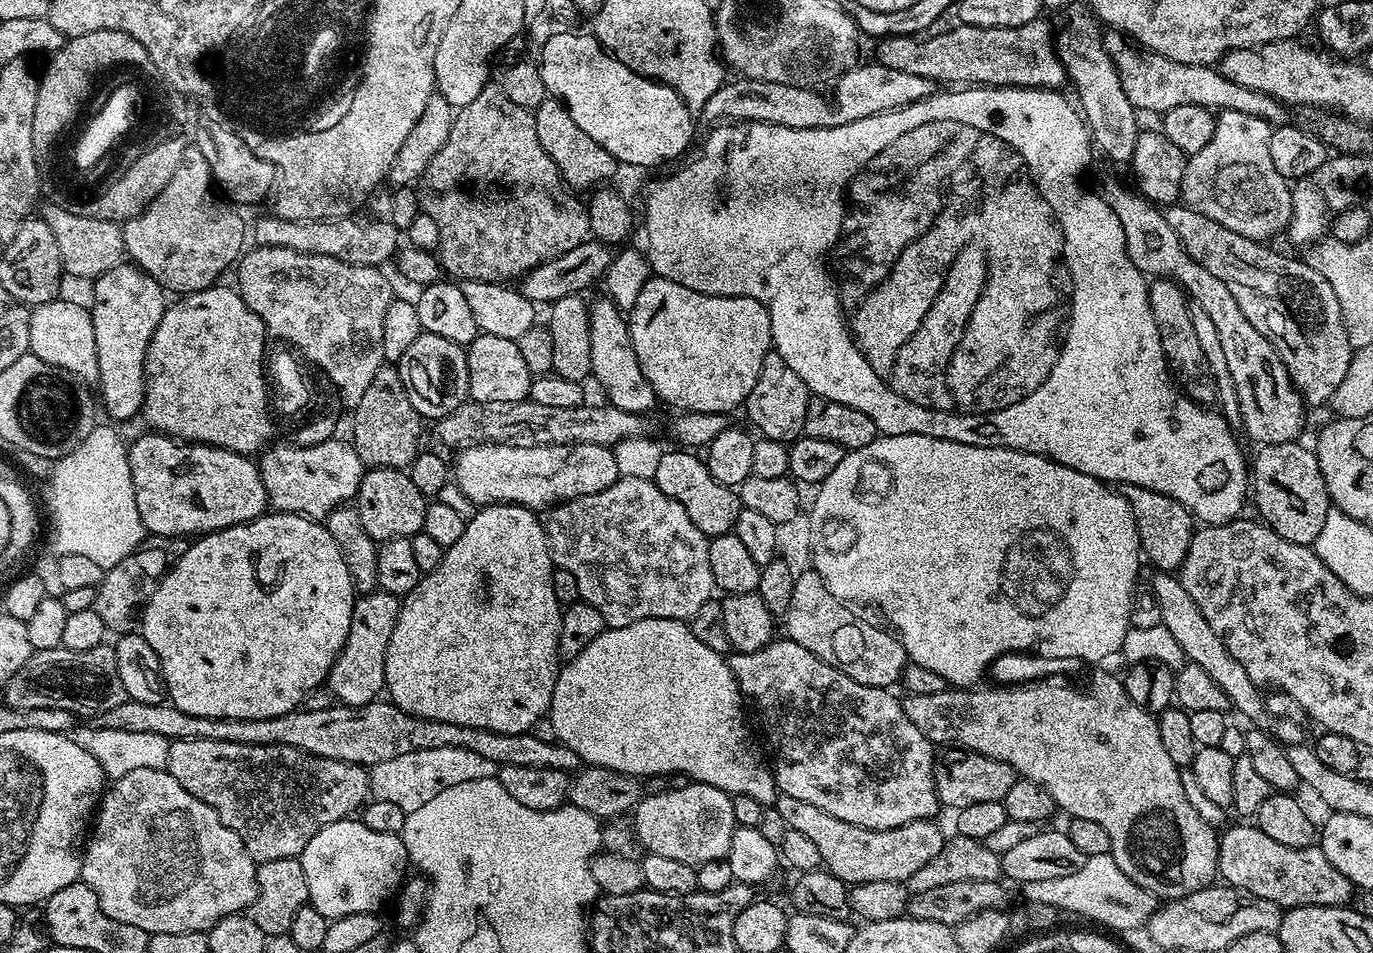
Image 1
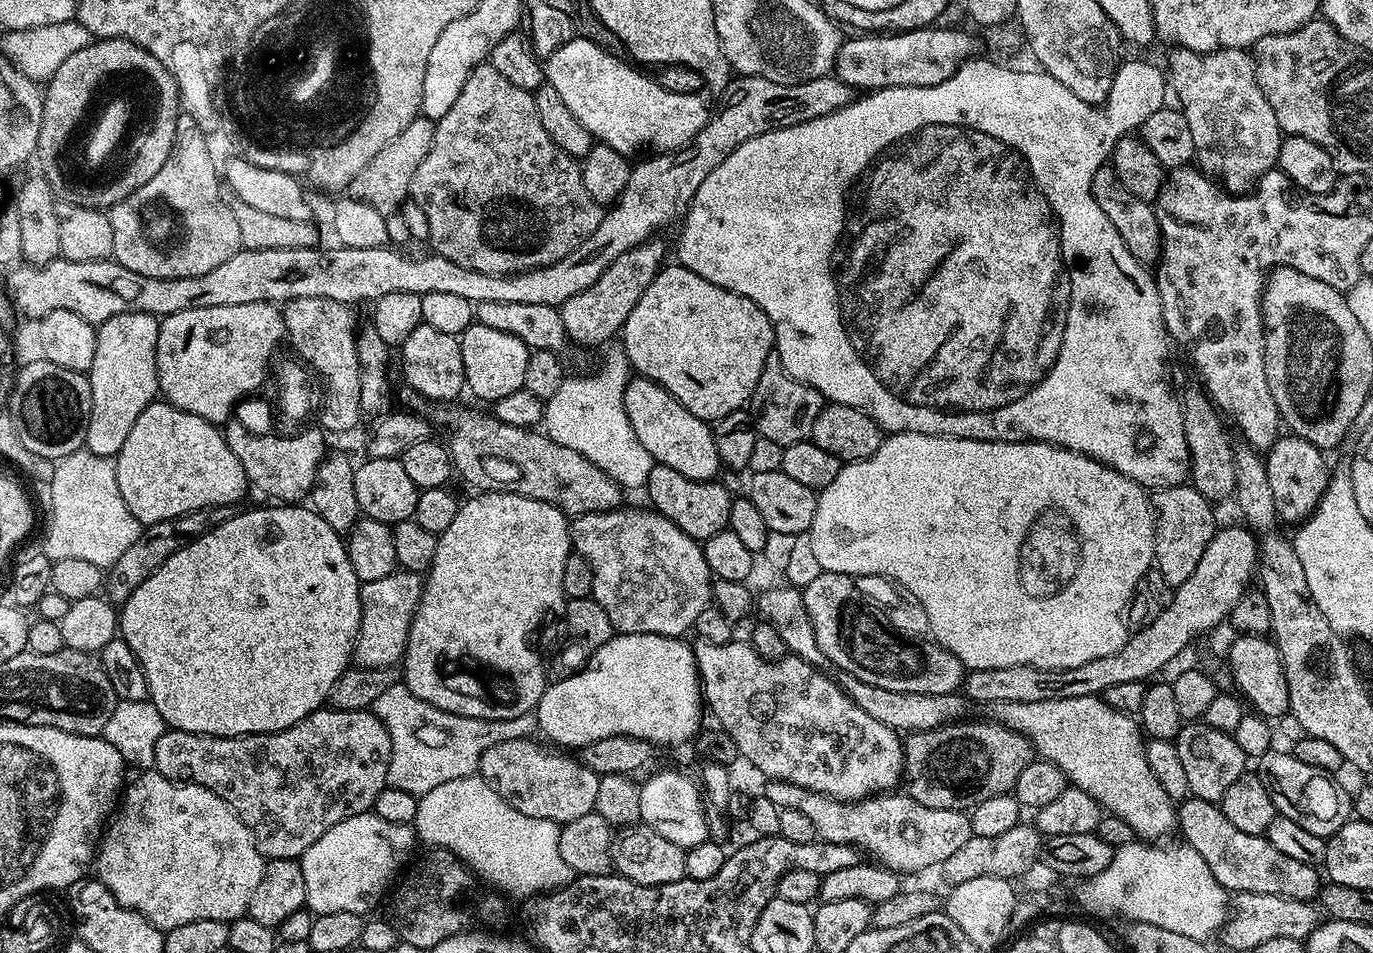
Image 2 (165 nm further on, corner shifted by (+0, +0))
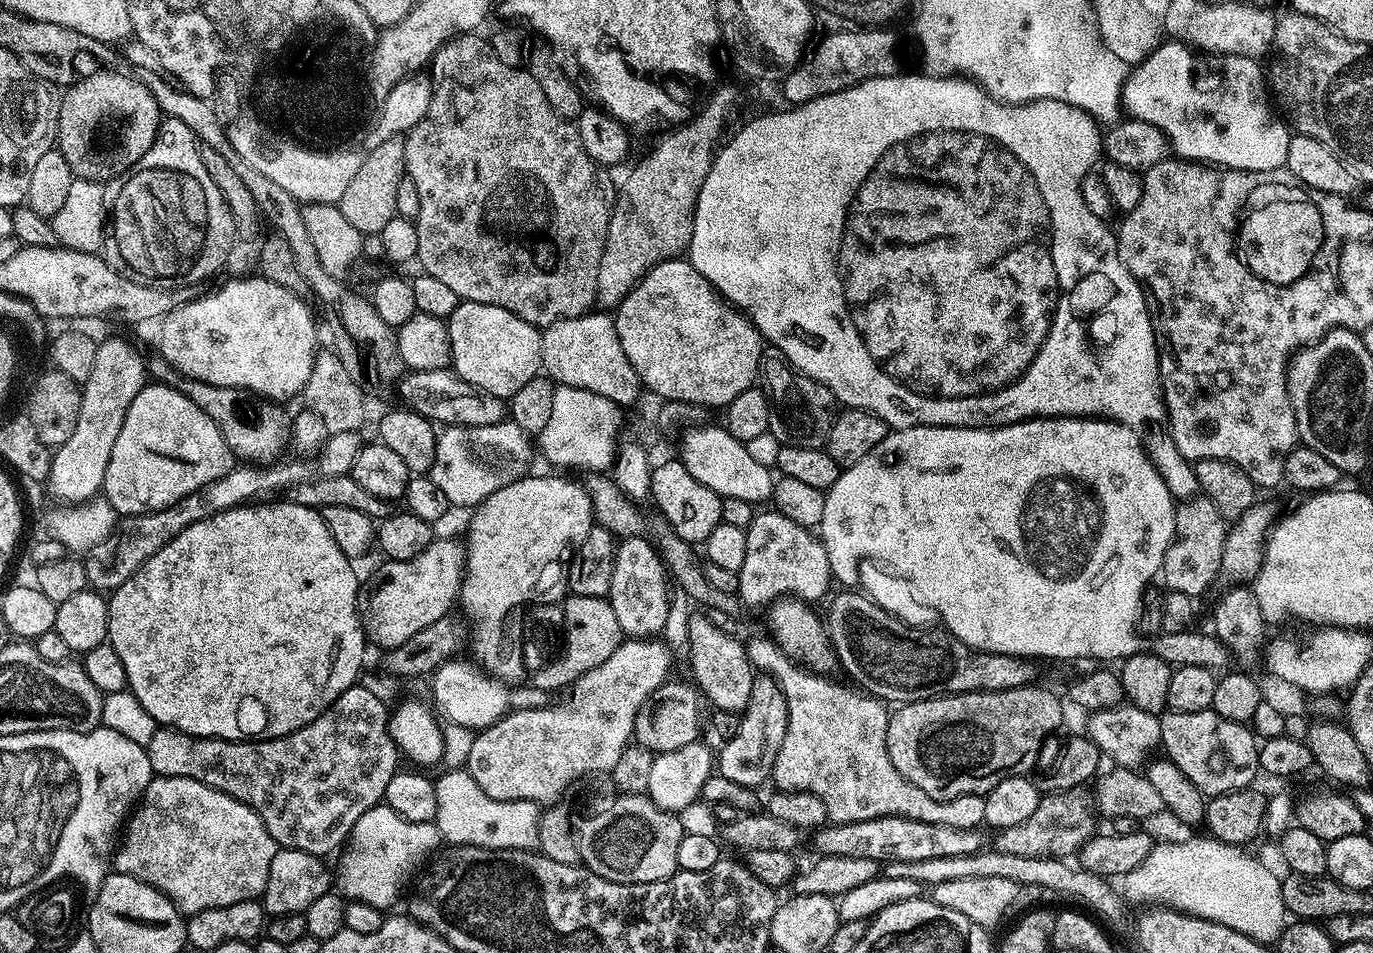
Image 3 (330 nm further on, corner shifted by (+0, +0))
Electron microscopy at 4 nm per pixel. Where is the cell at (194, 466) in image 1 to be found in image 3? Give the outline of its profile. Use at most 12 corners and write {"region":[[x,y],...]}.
{"region":[[148,382],[126,410],[102,496],[157,512],[234,457],[186,394]]}

